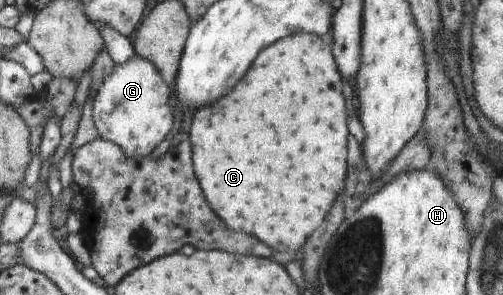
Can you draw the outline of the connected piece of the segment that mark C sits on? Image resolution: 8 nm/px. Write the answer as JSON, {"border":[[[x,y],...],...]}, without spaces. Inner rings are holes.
{"border":[[[297,32],[267,46],[255,58],[247,74],[227,94],[223,103],[210,103],[201,110],[195,111],[192,117],[189,140],[193,144],[194,170],[199,171],[199,179],[203,179],[203,191],[207,191],[207,203],[211,209],[223,220],[223,223],[232,230],[255,236],[268,244],[273,251],[300,251],[307,238],[323,223],[327,212],[331,209],[337,195],[343,189],[345,181],[345,165],[347,165],[347,113],[345,113],[345,99],[343,99],[343,81],[338,65],[335,65],[331,47],[323,43],[317,34]]]}

